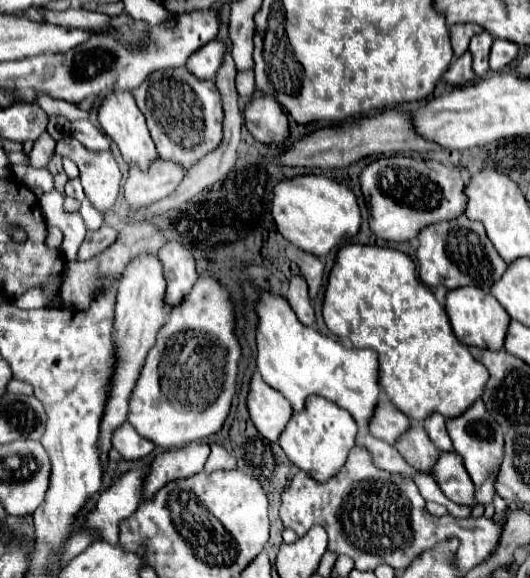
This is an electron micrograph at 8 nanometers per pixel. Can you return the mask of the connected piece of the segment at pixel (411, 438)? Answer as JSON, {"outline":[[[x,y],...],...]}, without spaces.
{"outline":[[[410,425],[410,429],[396,441],[394,445],[398,453],[406,459],[408,465],[412,465],[418,471],[430,471],[434,461],[438,459],[440,451],[434,447],[430,437],[420,425]]]}

